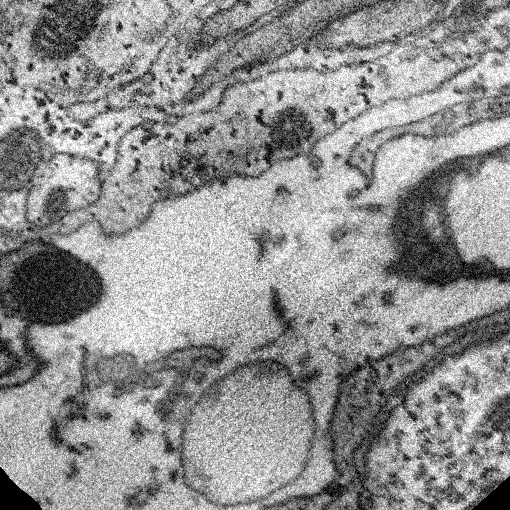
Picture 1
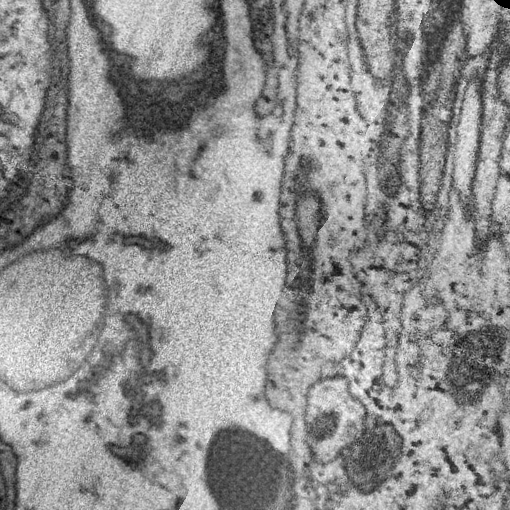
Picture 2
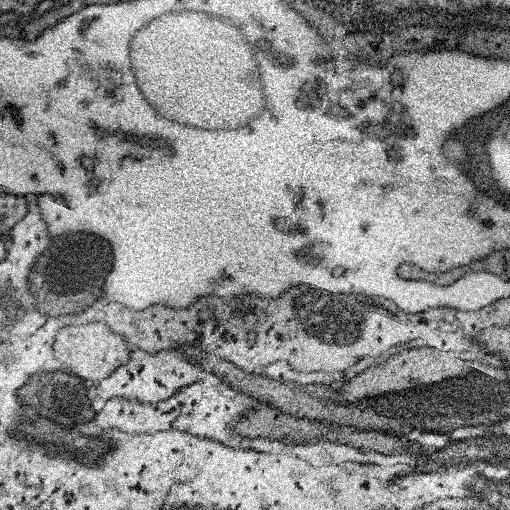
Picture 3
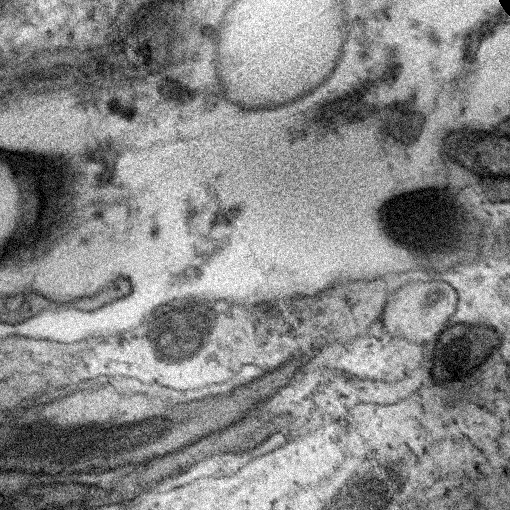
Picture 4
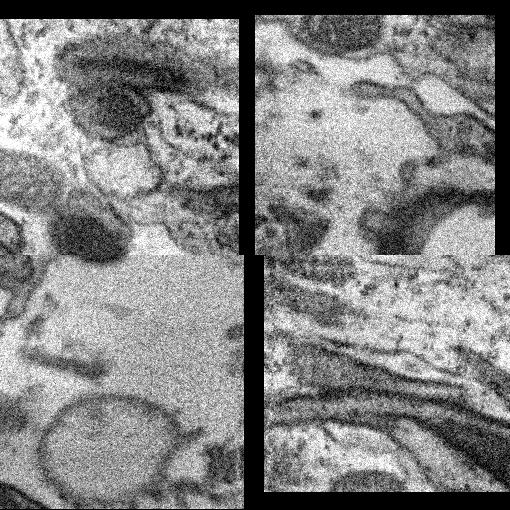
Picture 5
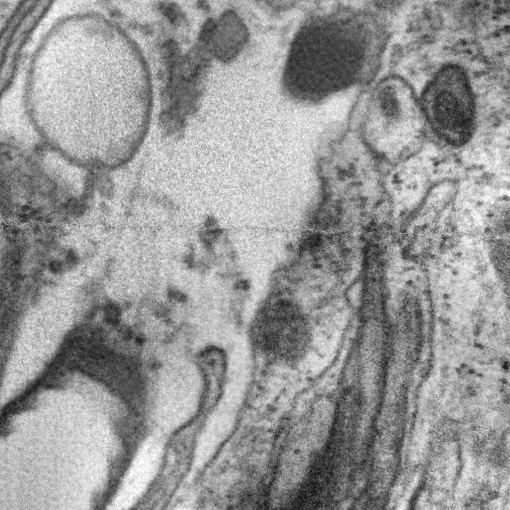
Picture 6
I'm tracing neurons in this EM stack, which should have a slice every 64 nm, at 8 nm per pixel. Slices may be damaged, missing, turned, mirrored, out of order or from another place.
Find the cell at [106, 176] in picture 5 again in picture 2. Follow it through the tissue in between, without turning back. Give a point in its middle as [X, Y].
[334, 420]

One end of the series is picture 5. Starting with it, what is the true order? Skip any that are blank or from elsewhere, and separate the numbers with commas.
5, 3, 4, 6, 1, 2

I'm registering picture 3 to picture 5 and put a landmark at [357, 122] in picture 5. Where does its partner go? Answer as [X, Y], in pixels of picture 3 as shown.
[408, 237]

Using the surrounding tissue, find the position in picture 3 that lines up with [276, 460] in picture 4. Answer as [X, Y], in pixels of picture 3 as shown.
[268, 462]

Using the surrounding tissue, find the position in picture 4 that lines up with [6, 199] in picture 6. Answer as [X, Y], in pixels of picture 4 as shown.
[145, 27]

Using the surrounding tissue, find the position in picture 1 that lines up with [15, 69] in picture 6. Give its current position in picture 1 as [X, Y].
[283, 503]

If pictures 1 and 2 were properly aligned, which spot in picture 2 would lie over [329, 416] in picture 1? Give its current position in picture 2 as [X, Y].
[29, 234]

